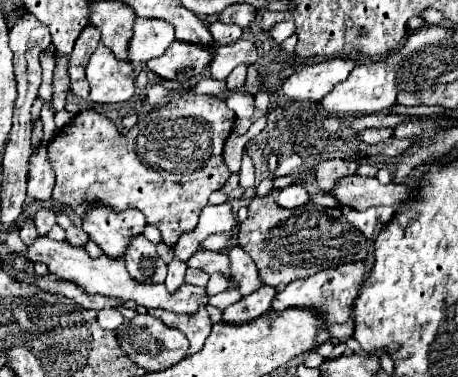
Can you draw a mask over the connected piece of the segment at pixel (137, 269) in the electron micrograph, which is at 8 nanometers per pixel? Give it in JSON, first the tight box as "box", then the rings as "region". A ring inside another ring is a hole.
{"box":[125,234,167,282],"region":[[[135,234],[125,248],[127,270],[139,282],[163,282],[167,274],[167,264],[157,256],[155,244],[143,234]]]}

